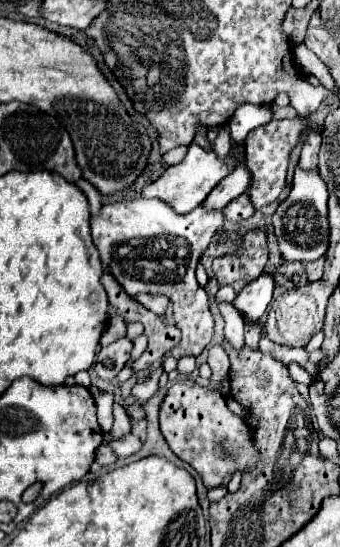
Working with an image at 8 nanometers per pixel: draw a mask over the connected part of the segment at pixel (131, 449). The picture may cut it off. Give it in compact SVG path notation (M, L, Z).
M126 434L126 436L116 438L116 440L110 438L110 436L104 436L104 444L110 446L114 450L114 454L120 456L120 458L126 458L126 456L138 452L140 446L142 446L142 442L134 434Z

